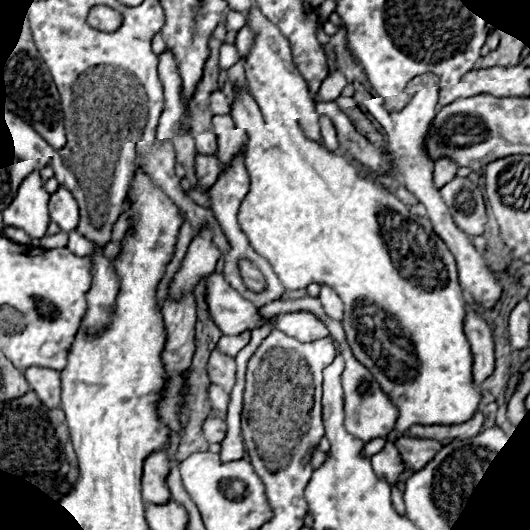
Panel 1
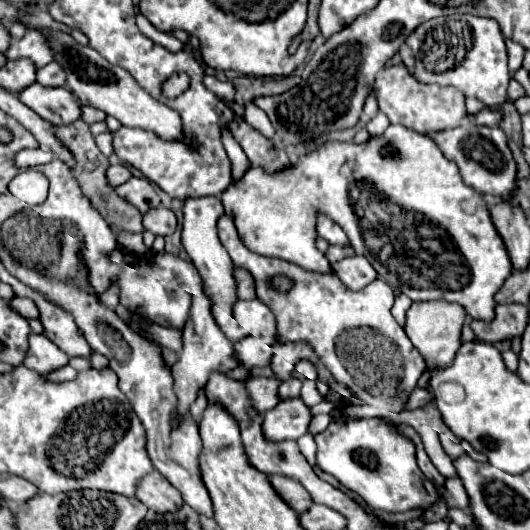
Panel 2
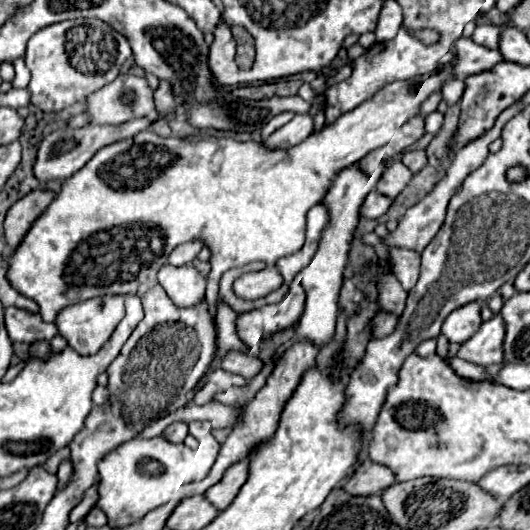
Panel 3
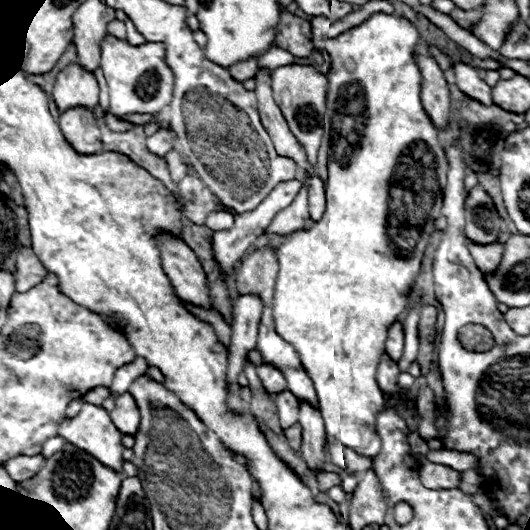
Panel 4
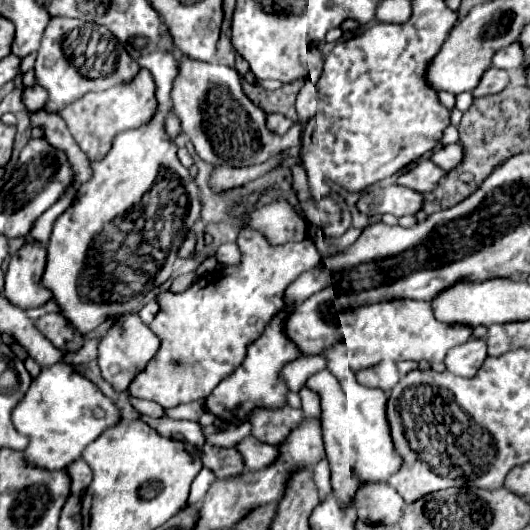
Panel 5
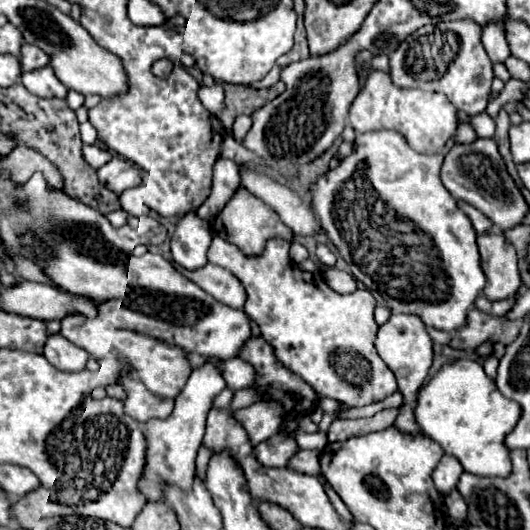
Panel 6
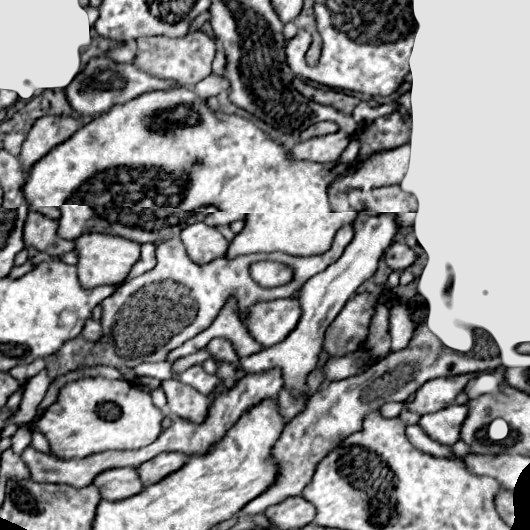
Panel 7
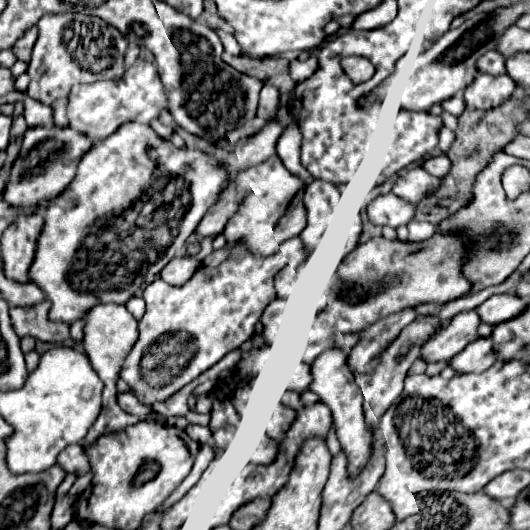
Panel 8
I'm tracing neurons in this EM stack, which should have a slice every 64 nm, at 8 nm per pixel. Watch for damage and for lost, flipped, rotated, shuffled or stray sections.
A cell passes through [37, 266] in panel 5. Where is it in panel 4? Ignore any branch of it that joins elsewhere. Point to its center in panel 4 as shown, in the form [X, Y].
[434, 97]

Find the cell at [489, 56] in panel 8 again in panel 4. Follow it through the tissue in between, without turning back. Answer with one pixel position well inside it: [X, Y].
[366, 504]

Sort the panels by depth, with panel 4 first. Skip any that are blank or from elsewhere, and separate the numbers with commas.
4, 1, 3, 7, 2, 8, 6, 5

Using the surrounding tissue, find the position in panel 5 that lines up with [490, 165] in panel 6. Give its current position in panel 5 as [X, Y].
[34, 165]

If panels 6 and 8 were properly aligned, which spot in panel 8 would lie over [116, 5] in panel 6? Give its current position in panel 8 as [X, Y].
[410, 8]

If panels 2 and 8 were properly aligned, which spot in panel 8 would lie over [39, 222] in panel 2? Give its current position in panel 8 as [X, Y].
[490, 225]

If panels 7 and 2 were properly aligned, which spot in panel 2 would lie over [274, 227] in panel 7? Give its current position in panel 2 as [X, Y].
[292, 236]

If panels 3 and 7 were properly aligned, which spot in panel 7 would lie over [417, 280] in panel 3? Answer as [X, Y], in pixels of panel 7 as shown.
[407, 338]

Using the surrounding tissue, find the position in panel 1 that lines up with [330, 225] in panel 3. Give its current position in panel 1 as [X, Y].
[226, 185]

